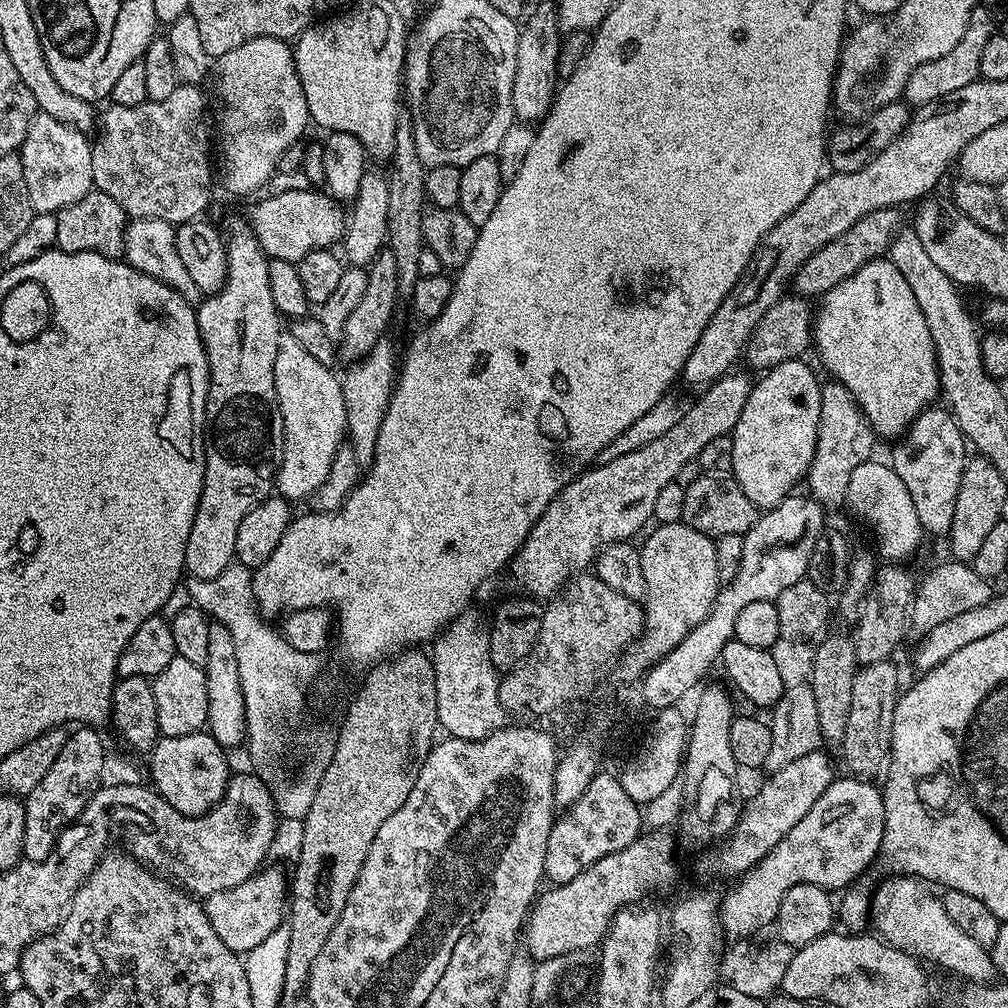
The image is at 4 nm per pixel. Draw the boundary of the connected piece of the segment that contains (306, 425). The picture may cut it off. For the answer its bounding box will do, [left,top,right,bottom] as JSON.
[274,334,347,502]

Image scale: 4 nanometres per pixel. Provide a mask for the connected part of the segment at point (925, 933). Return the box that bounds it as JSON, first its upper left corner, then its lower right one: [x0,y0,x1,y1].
[870,874,998,984]

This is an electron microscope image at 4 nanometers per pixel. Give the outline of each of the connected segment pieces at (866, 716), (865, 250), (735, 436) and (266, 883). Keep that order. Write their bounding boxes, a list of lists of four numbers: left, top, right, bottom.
[[842,660,901,778],[791,207,902,298],[731,359,821,510],[203,867,290,954]]

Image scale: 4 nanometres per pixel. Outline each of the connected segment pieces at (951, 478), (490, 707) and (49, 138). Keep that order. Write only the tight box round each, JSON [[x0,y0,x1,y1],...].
[[890,406,966,537],[430,610,502,740],[18,114,93,214]]

